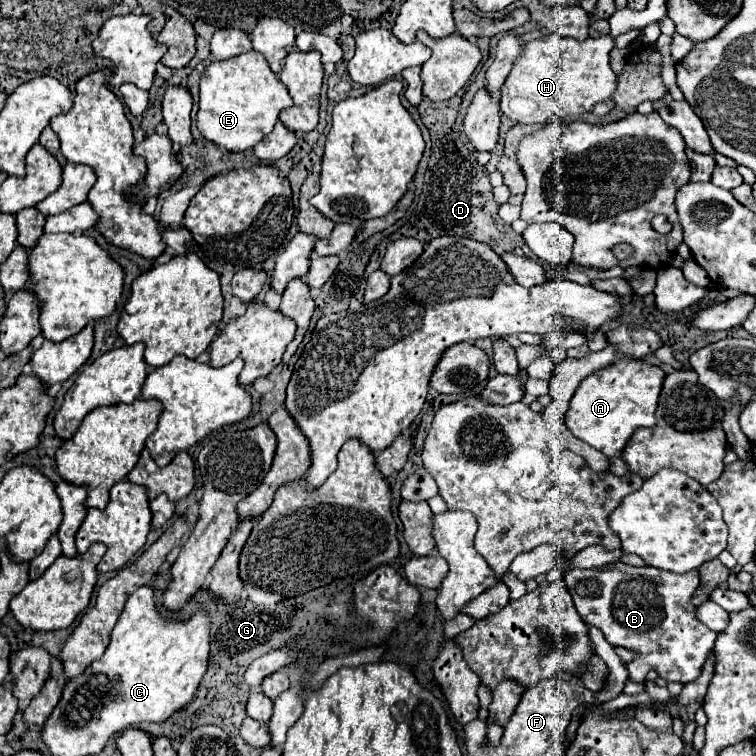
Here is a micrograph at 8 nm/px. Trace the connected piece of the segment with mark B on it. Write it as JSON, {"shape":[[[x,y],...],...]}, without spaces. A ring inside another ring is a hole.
{"shape":[[[615,562],[605,568],[569,570],[565,572],[565,582],[579,616],[589,626],[597,626],[609,644],[637,654],[627,664],[629,676],[635,682],[643,682],[649,670],[655,670],[667,682],[689,684],[697,680],[717,638],[713,630],[695,618],[691,596],[699,586],[697,570],[673,574],[651,566],[635,568]]]}

